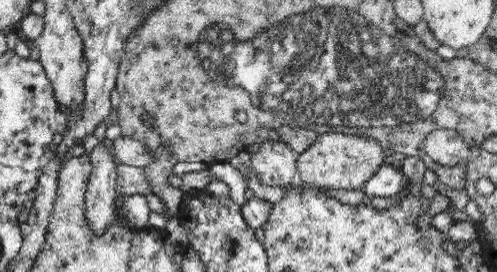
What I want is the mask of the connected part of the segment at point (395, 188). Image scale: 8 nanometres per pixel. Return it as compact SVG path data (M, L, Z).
M385 164L378 172L362 187L365 201L376 197L391 197L402 192L407 187L407 178L391 165Z

